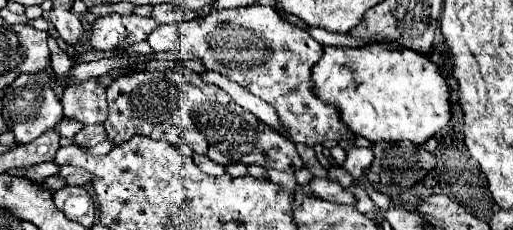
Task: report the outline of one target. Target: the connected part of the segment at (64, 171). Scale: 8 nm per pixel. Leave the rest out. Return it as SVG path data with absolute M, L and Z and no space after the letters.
M60 167L60 175L66 177L68 185L86 185L86 183L92 183L92 175L80 167Z

